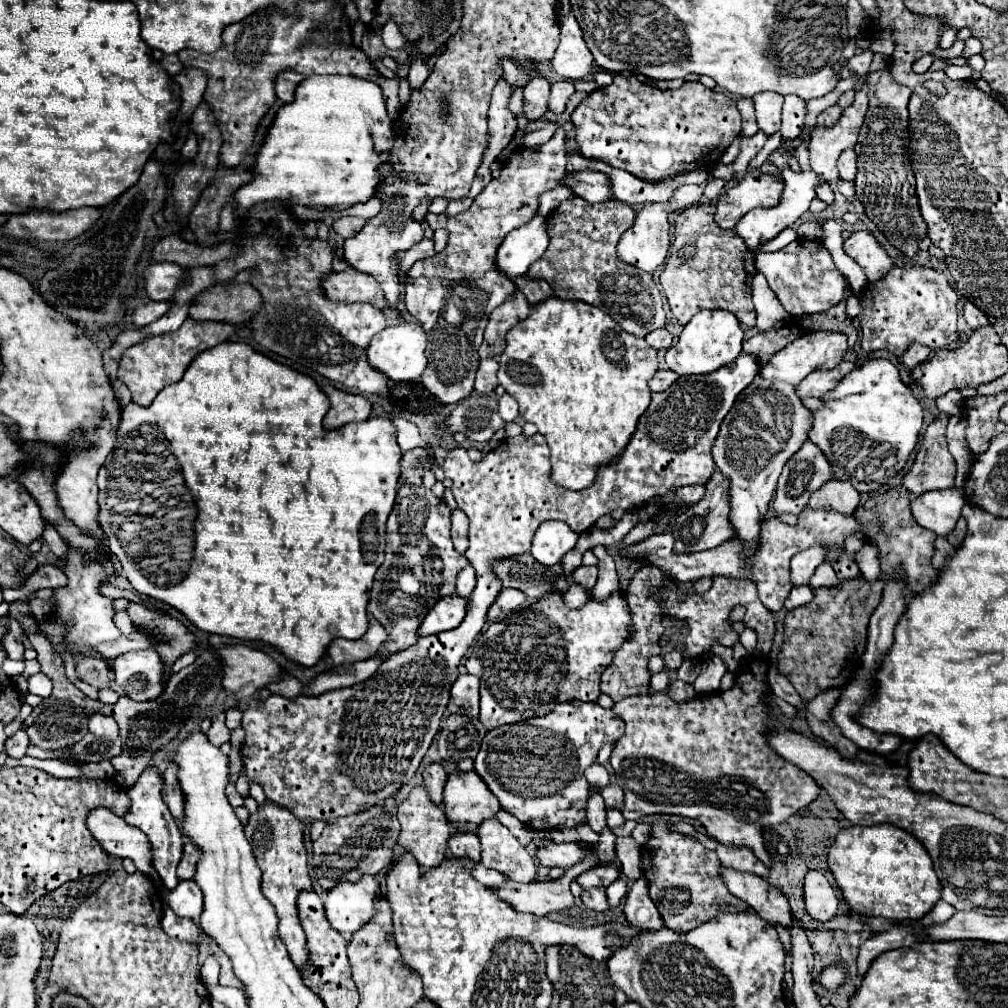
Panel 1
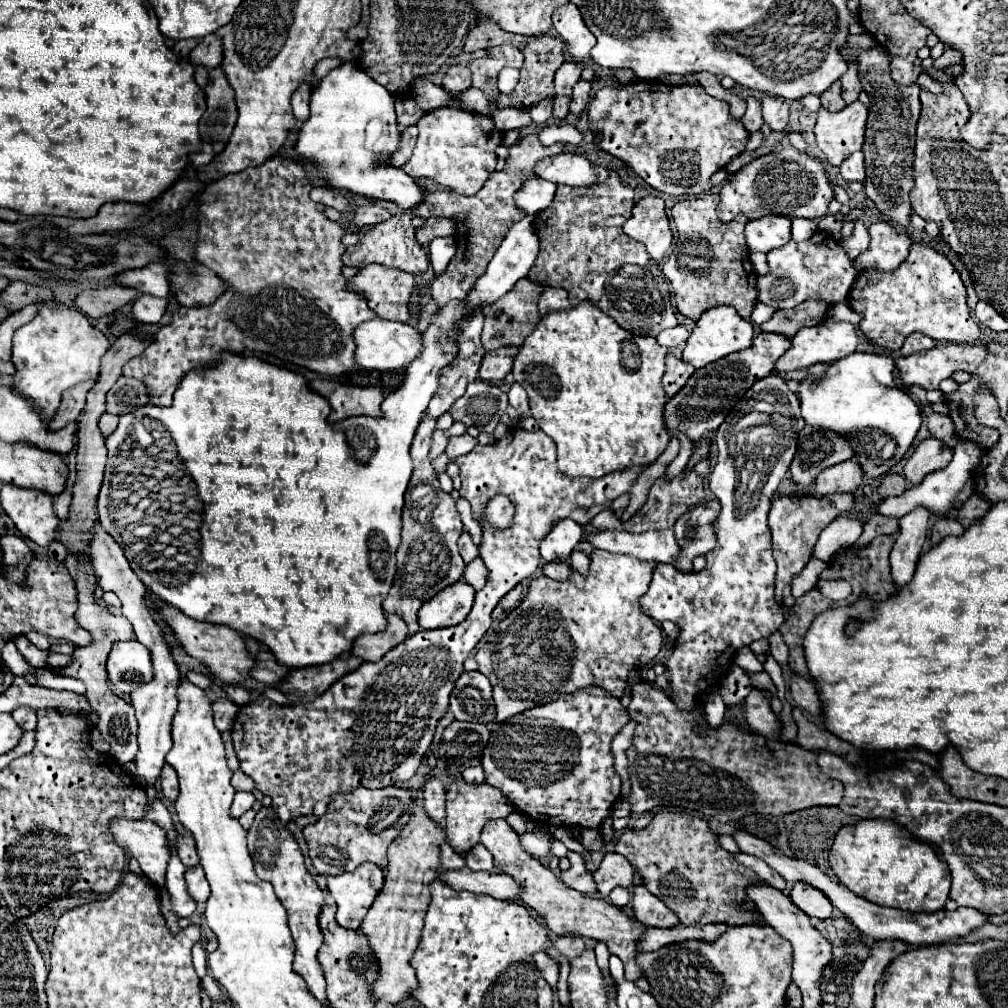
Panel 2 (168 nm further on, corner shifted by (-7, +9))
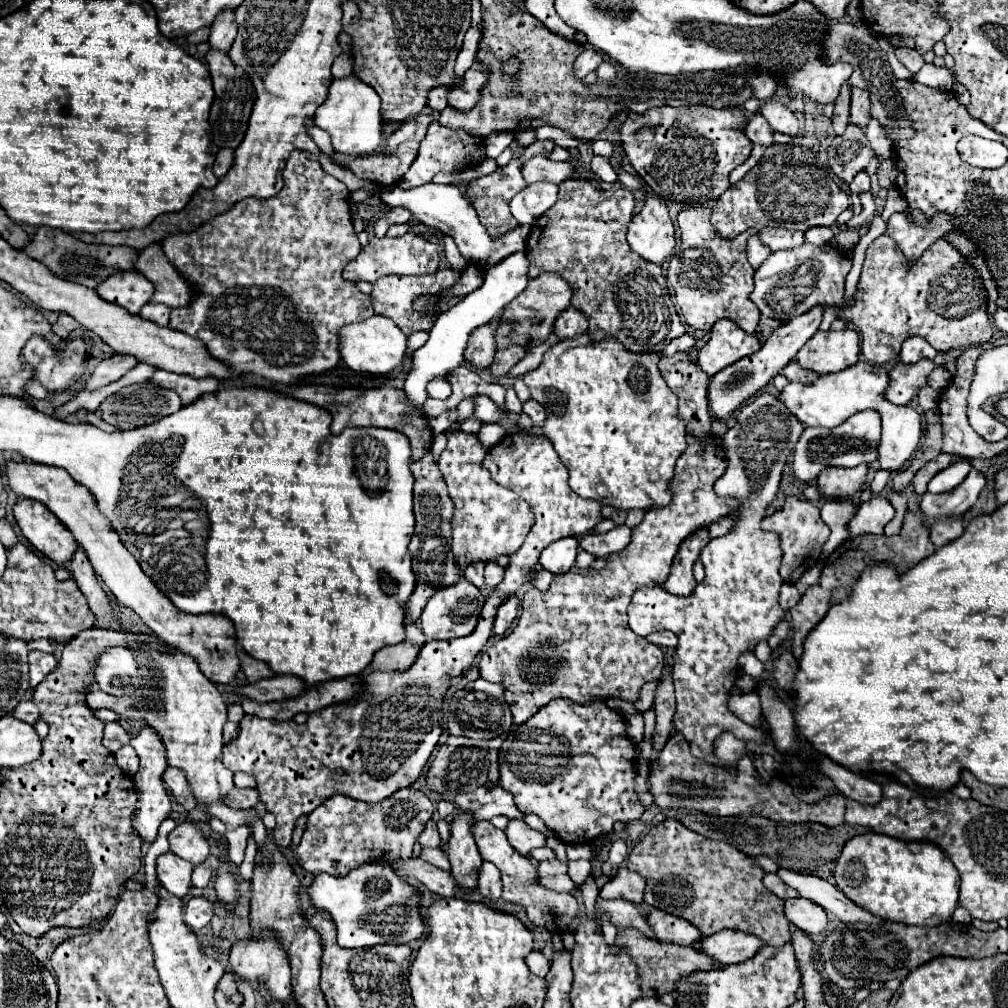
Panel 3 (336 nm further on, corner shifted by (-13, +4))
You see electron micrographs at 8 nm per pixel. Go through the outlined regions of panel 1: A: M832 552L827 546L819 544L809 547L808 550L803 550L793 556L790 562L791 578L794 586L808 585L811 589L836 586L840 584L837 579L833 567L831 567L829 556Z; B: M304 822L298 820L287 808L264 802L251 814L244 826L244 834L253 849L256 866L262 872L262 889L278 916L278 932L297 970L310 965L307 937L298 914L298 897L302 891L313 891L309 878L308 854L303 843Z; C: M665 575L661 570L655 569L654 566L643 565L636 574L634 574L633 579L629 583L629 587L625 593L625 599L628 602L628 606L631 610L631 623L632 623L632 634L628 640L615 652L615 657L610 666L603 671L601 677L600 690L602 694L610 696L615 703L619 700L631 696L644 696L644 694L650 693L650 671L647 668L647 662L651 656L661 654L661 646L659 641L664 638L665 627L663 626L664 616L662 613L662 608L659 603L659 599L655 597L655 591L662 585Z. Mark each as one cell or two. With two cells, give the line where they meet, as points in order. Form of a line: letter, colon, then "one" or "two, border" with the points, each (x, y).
A: two, border (828, 560), (823, 561), (814, 570), (808, 580), (808, 584)
B: one
C: one

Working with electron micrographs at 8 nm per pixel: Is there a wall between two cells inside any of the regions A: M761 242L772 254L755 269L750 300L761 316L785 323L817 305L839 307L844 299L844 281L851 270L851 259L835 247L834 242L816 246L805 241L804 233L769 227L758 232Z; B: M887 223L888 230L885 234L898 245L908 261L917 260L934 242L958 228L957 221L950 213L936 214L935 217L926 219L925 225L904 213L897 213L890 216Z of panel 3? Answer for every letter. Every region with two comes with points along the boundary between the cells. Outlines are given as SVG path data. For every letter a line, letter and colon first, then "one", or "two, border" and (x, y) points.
A: two, border (804, 242), (796, 247), (772, 252)
B: one

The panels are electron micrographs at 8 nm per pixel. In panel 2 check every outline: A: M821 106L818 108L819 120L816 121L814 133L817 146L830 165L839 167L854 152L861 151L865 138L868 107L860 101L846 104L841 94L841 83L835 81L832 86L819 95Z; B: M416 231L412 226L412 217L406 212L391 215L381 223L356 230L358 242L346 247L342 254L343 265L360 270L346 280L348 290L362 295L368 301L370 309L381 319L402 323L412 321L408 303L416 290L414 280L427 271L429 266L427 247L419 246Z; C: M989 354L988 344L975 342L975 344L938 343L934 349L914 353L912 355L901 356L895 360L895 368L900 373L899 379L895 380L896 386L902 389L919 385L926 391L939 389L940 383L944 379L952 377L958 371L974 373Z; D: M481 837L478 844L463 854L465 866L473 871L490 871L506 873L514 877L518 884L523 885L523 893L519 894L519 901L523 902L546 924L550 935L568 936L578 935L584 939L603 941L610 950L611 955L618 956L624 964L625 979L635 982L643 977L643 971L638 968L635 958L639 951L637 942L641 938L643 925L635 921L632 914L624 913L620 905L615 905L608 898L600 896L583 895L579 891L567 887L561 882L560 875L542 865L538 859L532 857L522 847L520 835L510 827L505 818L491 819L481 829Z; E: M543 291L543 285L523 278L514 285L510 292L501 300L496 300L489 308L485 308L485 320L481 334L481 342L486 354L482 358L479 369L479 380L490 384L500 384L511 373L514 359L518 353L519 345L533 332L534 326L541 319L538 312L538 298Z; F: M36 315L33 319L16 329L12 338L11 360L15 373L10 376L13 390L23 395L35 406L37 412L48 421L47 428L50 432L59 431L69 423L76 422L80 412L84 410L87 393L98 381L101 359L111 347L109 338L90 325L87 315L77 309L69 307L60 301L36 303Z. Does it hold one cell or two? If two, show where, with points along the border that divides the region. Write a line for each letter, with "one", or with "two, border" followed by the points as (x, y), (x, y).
A: two, border (847, 104), (836, 111), (820, 106)
B: two, border (359, 269), (367, 264), (379, 263), (411, 272), (416, 276)
C: one
D: two, border (479, 842), (490, 853), (495, 869)
E: two, border (518, 347), (515, 345), (505, 345), (487, 351)
F: two, border (94, 382), (89, 379), (68, 388), (62, 394), (53, 417), (48, 421)

